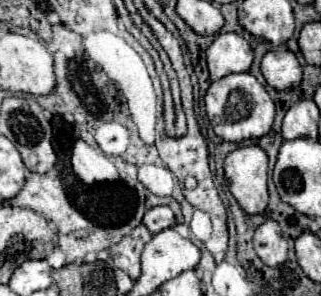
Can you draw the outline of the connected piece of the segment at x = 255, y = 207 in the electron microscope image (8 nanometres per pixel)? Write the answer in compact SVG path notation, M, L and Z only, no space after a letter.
M251 144L251 146L241 146L235 148L233 152L227 154L225 158L225 178L229 180L229 190L241 204L241 208L247 214L261 214L267 208L269 202L269 192L267 192L267 154L261 146Z

